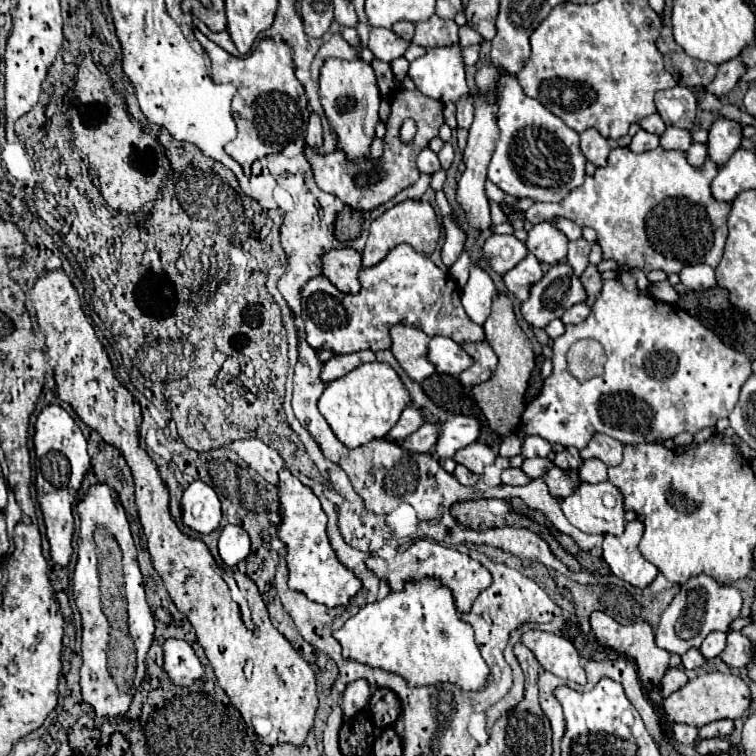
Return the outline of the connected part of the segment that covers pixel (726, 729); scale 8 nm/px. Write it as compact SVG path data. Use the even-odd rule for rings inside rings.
M721 719L721 721L711 721L699 729L701 739L713 739L713 737L729 737L733 733L735 725L731 719Z

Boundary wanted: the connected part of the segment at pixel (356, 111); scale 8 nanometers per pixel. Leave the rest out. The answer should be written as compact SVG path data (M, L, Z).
M359 57L353 61L341 59L325 61L319 79L319 95L329 125L337 135L337 145L347 153L347 159L353 161L359 157L367 157L369 145L375 137L375 125L379 121L377 111L381 101L373 67Z

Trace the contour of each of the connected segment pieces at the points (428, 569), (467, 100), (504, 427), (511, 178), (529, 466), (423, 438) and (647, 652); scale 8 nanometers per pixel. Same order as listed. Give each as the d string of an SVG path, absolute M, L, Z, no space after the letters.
M419 539L417 543L413 543L409 549L405 549L403 553L395 555L393 559L385 561L377 555L371 555L367 559L369 569L379 577L379 579L387 579L391 583L391 591L403 589L403 585L411 579L423 579L425 575L429 577L439 577L443 581L443 585L447 585L453 591L453 599L455 605L461 613L469 613L473 601L479 597L479 593L483 589L487 589L491 585L491 573L487 567L483 567L479 561L471 559L465 553L459 553L457 549L451 547L443 547L437 541L429 541L429 539Z
M467 95L467 97L461 97L457 101L457 127L465 127L465 129L471 127L473 101L475 101L475 95Z
M497 295L493 299L493 311L487 317L483 329L485 329L485 335L487 335L487 343L493 347L495 355L499 357L499 363L497 363L497 369L491 375L491 379L477 385L471 391L471 395L477 401L479 409L483 411L487 425L499 435L509 435L509 433L515 431L515 427L521 419L521 413L525 409L523 395L525 395L531 371L535 367L533 349L531 349L529 337L523 333L523 329L519 327L517 319L515 319L515 311L513 311L513 305L511 305L507 295Z
M483 65L477 71L477 85L481 91L497 89L497 123L501 137L489 163L489 179L507 195L531 197L533 201L559 203L571 189L585 179L585 163L579 149L579 133L567 127L559 117L547 111L537 99L523 93L515 77L503 73L495 65Z
M537 457L537 459L527 459L525 463L523 463L523 471L531 477L531 479L537 479L537 477L541 477L543 473L547 473L547 469L553 469L555 465L551 463L551 459L541 459L541 457Z
M425 423L411 437L401 441L401 447L415 453L425 453L425 451L433 451L437 439L439 439L439 423Z
M595 611L595 613L591 613L591 627L593 627L593 633L597 635L599 643L603 643L603 645L607 645L607 647L611 647L611 649L615 649L615 651L619 651L619 653L631 657L631 659L637 663L639 675L641 675L641 681L643 681L645 689L651 691L653 687L659 685L663 673L665 673L667 667L669 667L669 657L671 657L671 653L667 653L667 651L663 651L663 649L659 649L659 647L655 645L653 627L651 627L647 621L631 623L631 625L621 625L621 623L617 623L613 617L609 617L607 613Z

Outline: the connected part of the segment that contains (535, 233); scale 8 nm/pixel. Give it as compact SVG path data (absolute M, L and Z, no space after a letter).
M551 223L533 225L527 239L527 249L533 253L541 263L561 263L567 257L567 243L569 239L561 229L555 229Z

